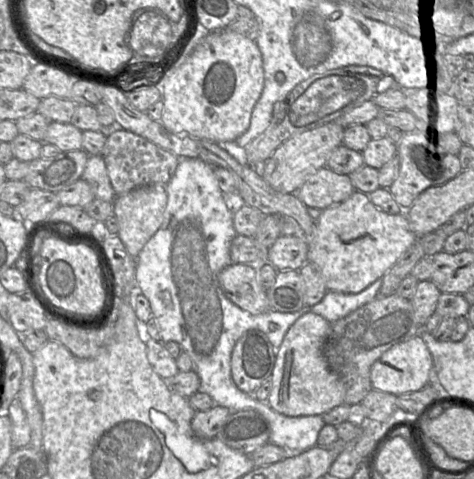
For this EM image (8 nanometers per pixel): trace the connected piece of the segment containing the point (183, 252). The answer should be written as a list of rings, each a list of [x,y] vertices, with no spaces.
[[[197,158],[180,160],[174,175],[166,184],[166,192],[167,204],[163,223],[136,258],[137,291],[149,300],[152,316],[156,318],[159,326],[158,341],[164,344],[174,341],[181,346],[183,352],[191,358],[192,370],[199,376],[199,392],[208,394],[216,406],[226,407],[232,412],[255,410],[262,414],[270,424],[269,443],[301,452],[316,446],[319,431],[325,425],[321,415],[286,416],[273,410],[267,401],[260,401],[241,391],[231,375],[232,350],[236,341],[246,331],[256,329],[267,335],[277,353],[289,328],[304,314],[311,311],[333,323],[379,297],[382,277],[356,294],[328,291],[319,303],[312,307],[303,307],[296,312],[268,310],[261,314],[251,314],[231,302],[218,282],[219,273],[232,264],[230,246],[237,233],[233,225],[233,212],[225,204],[223,192],[214,175],[214,167]]]

